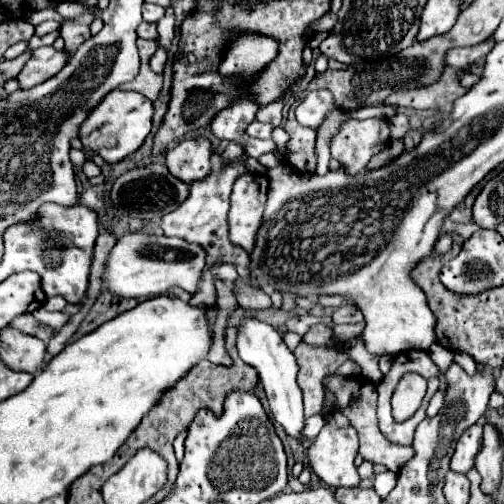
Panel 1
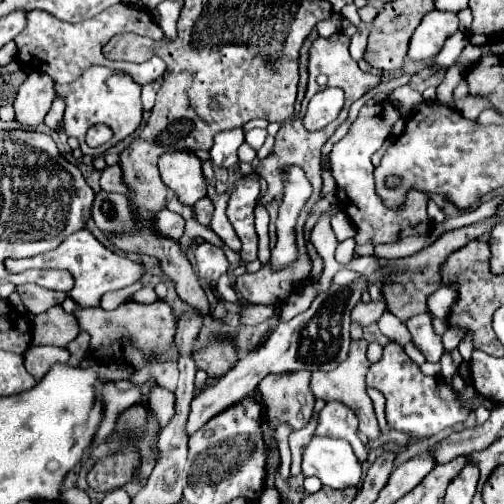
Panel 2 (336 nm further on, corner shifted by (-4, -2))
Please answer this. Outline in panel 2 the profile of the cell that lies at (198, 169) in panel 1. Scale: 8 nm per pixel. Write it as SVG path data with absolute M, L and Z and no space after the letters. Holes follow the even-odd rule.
M165 152L159 158L159 172L165 186L173 190L179 202L185 206L193 206L207 194L205 178L201 172L201 160L193 152Z

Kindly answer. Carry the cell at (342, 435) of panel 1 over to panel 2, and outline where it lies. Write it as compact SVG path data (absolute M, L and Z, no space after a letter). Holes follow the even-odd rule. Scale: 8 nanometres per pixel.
M327 402L325 408L317 414L317 428L315 428L313 436L343 438L353 446L357 458L361 462L365 462L367 450L365 450L365 444L357 436L357 426L359 426L359 422L351 408L347 408L341 402Z

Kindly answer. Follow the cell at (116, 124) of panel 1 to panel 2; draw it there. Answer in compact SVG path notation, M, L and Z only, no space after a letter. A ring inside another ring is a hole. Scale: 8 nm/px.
M91 66L87 68L75 82L71 84L55 84L55 98L65 100L65 118L63 118L63 132L67 136L75 136L81 144L83 154L89 156L101 156L105 150L116 145L119 141L131 135L141 118L143 118L143 106L141 106L141 84L135 84L135 80L129 74L123 74L119 70L107 70L103 66ZM95 124L105 124L113 130L113 139L103 144L101 148L89 148L85 144L85 132Z

